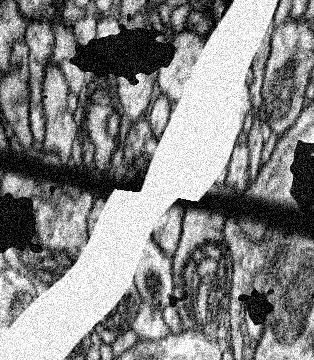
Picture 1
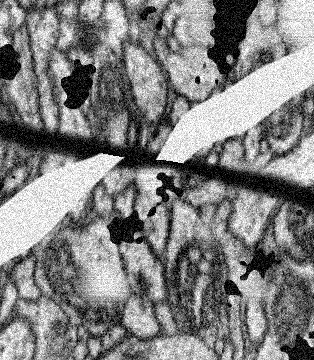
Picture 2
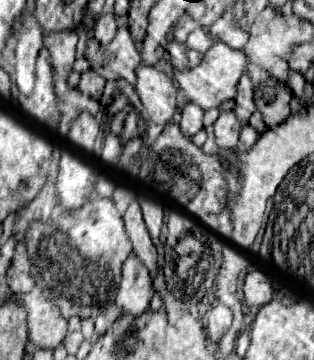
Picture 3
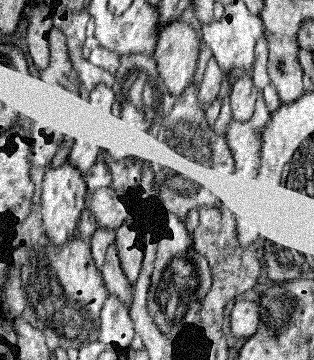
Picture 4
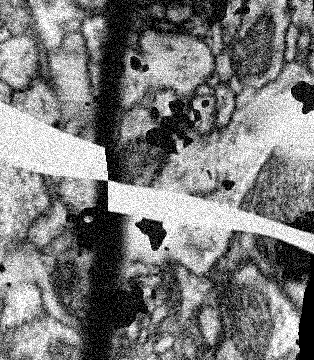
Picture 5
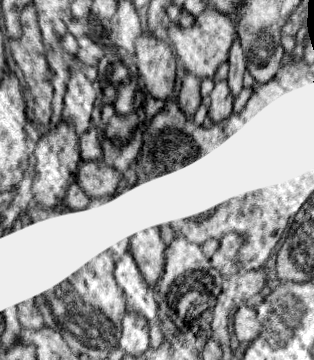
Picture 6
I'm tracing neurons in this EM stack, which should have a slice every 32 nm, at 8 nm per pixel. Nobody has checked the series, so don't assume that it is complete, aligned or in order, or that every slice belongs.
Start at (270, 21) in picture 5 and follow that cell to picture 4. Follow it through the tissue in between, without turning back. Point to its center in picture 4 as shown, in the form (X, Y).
(283, 15)

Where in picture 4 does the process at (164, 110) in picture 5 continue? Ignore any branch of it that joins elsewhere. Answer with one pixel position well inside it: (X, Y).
(210, 88)

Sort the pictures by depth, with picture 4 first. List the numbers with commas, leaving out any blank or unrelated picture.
4, 3, 6, 2, 1, 5

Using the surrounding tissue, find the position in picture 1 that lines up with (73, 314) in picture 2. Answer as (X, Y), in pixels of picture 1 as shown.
(40, 285)

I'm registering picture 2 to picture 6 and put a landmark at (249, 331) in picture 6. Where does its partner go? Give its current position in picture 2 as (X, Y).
(262, 325)

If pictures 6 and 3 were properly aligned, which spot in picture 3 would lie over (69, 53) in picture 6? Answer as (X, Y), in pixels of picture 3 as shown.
(73, 93)

